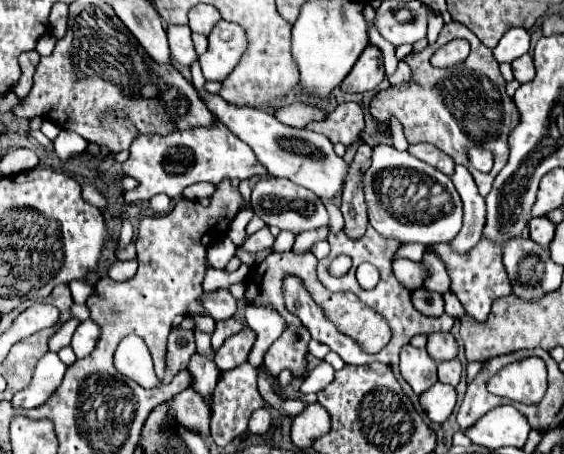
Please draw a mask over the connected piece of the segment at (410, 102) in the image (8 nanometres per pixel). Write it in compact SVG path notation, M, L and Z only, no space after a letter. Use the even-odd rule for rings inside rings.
M449 22L443 26L439 40L433 46L427 46L425 50L417 54L409 54L405 58L409 66L413 68L413 82L391 86L383 92L379 92L371 100L371 114L375 122L381 126L389 124L389 116L397 116L403 124L407 140L413 142L431 142L439 150L445 150L457 164L467 164L467 170L471 170L475 184L479 186L479 194L487 196L489 188L493 184L493 176L507 164L509 158L509 146L507 136L517 126L519 112L515 102L505 92L505 80L499 72L499 64L493 60L491 48L481 44L481 40L463 24ZM455 38L465 38L471 44L469 58L455 66L455 68L433 68L429 64L429 58L435 50L439 50L445 42L451 42ZM471 146L485 146L493 154L493 170L491 172L479 172L471 162L467 148Z

